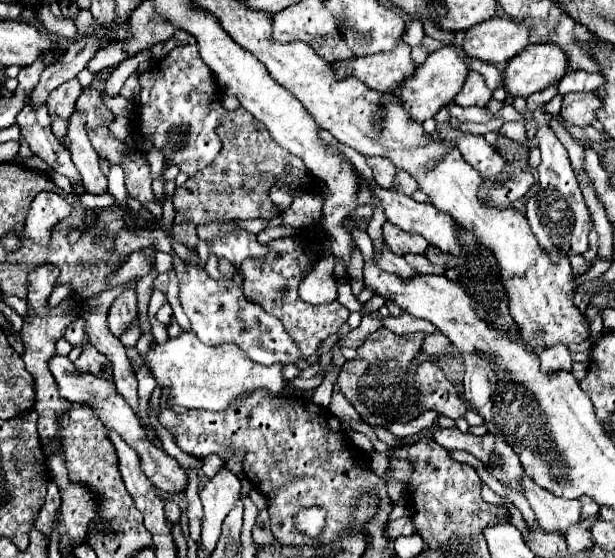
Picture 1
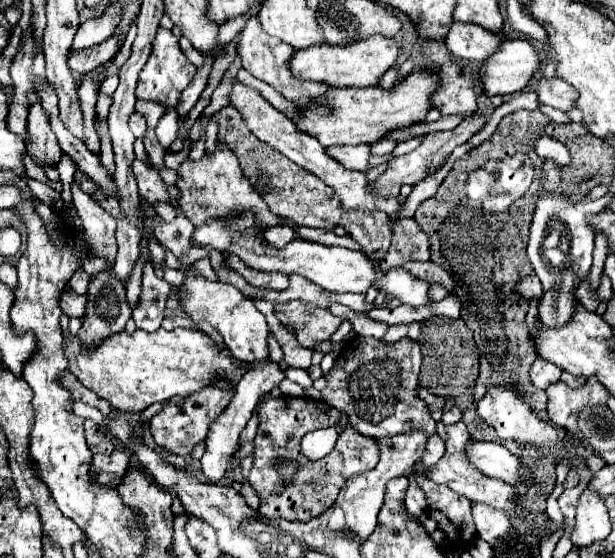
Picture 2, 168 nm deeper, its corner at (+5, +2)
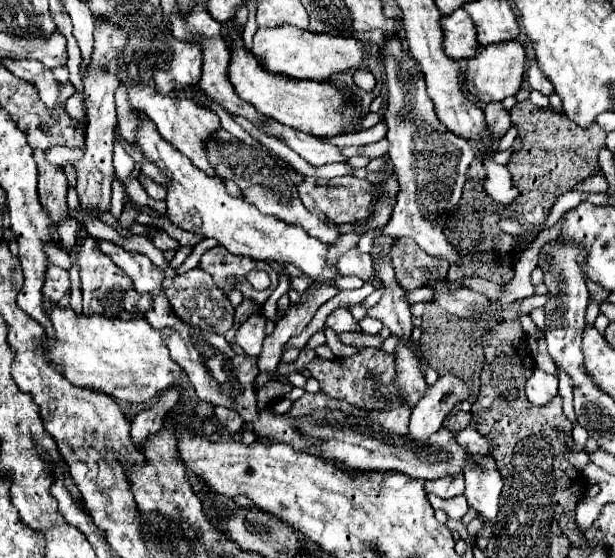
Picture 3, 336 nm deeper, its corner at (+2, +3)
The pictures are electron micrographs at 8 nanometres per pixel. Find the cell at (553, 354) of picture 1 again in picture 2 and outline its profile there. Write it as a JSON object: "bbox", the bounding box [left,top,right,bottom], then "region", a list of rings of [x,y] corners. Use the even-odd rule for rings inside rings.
{"bbox":[531,358,563,390],"region":[[[537,358],[535,364],[531,366],[531,382],[533,382],[537,388],[545,390],[547,386],[555,384],[555,380],[559,380],[561,372],[563,372],[563,370],[561,370],[559,366],[547,362],[545,358]]]}

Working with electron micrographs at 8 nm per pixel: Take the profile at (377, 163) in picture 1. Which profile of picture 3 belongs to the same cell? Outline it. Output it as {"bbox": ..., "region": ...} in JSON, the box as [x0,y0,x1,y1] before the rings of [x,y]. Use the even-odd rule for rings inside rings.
{"bbox":[256,119,346,165],"region":[[[264,119],[258,121],[256,127],[266,133],[268,137],[274,137],[282,143],[286,143],[292,151],[296,151],[302,159],[306,159],[310,165],[326,165],[326,163],[344,163],[346,159],[340,155],[340,149],[334,145],[328,145],[324,141],[320,141],[314,135],[290,129],[274,119]]]}

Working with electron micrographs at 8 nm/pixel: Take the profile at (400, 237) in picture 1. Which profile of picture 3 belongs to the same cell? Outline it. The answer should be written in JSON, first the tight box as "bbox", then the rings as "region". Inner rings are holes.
{"bbox":[392,237,450,291],"region":[[[406,237],[394,243],[392,261],[394,261],[398,283],[406,291],[426,287],[430,281],[446,279],[450,267],[446,265],[446,261],[438,261],[436,257],[430,257],[414,241]]]}

